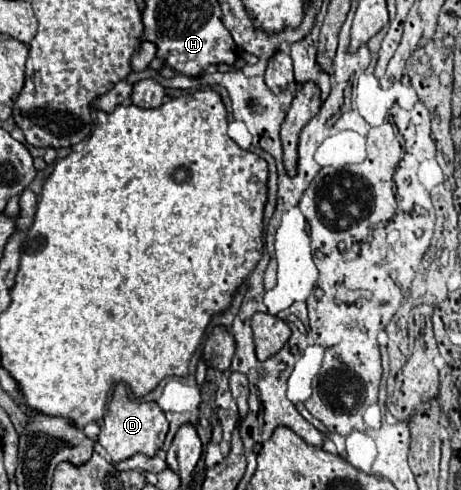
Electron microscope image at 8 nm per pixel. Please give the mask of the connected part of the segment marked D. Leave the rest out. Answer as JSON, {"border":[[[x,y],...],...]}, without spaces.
{"border":[[[117,385],[113,389],[113,397],[107,407],[107,415],[99,433],[99,443],[109,453],[113,463],[119,463],[123,459],[129,459],[137,453],[143,453],[147,457],[155,457],[157,451],[163,447],[165,435],[169,431],[169,421],[165,419],[165,413],[159,409],[157,403],[147,401],[133,401],[127,395],[125,385]]]}

